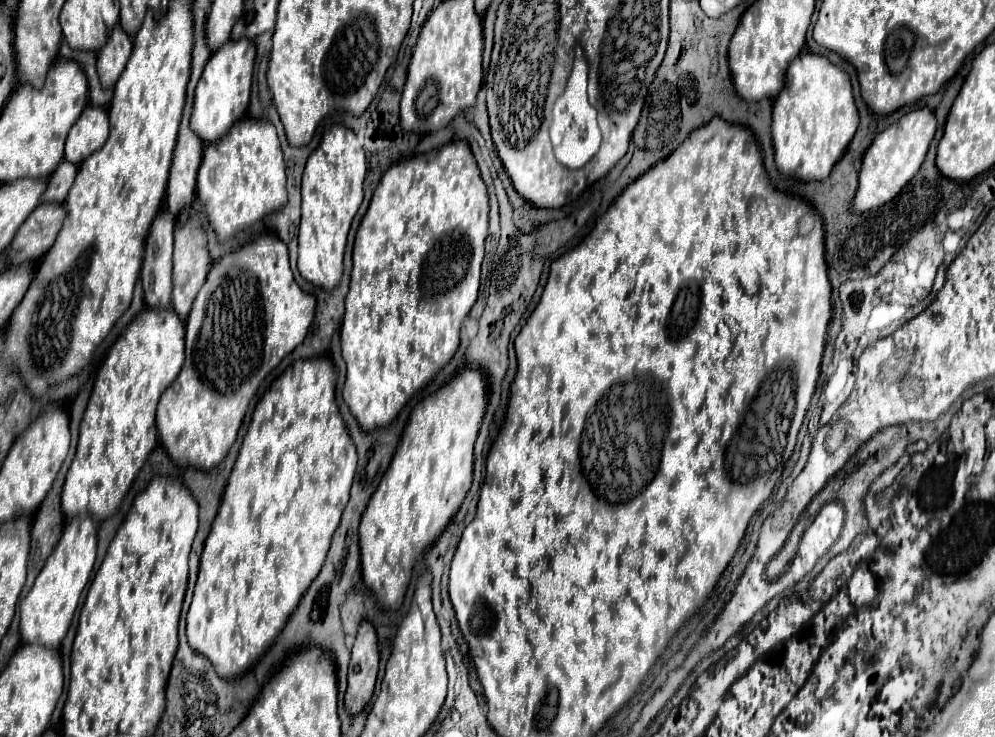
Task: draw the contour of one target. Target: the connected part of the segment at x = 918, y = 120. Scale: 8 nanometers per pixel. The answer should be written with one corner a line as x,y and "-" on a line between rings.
914,109
910,113
906,113
900,121
892,123
888,129
884,129
882,133
878,133
872,141
872,145
868,147
868,151
864,153
864,161
862,161
862,169
858,175
858,189
856,195
850,203
850,211
854,211
856,215
876,209
888,201
892,201
902,187
918,173
928,145
934,137
936,131
936,119
932,115
930,109

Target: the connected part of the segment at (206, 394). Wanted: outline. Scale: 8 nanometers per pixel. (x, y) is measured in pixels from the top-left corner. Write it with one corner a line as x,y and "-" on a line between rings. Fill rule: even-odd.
274,233
260,235
252,243
222,257
220,263
212,265
186,321
186,361
170,389
162,395
156,413
156,429
162,445
178,467
206,471
226,459
260,383
290,351
304,341
314,319
314,311
316,299
304,293
294,281
288,261
288,247

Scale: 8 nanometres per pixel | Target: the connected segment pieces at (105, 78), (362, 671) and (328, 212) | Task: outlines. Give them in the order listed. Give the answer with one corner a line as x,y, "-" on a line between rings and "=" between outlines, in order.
116,25
108,43
98,51
98,75
104,89
112,89
132,53
132,37
=
362,621
356,643
352,647
350,671
348,671
348,689
346,689
346,711
350,717
356,717
372,697
376,675
378,675
378,645
372,623
=
332,125
324,131
318,149
308,157
302,177
302,221
298,229
298,271
322,287
334,289
342,279
342,257
350,223
364,197
366,155
356,133
346,125

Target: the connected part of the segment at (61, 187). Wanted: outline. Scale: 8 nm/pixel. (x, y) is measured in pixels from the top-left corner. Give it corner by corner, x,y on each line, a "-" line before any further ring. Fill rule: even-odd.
62,161
58,165
58,169
54,171
54,175
48,181
48,187
42,195
42,201
50,201
50,203
62,203
68,195
68,189
72,187
74,179
76,179
76,171
78,167
72,165
70,161

